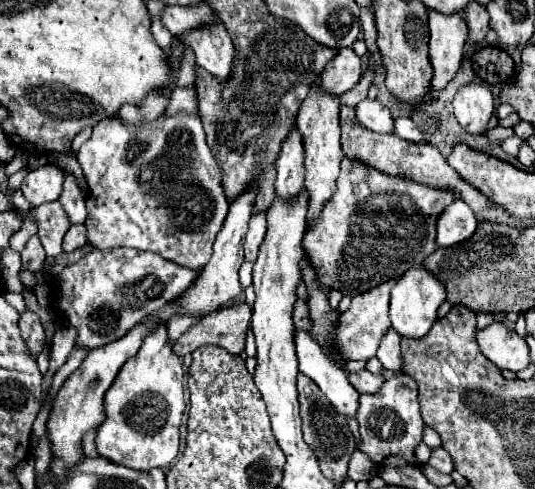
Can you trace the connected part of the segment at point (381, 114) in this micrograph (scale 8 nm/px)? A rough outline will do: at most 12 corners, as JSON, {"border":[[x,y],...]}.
{"border":[[379,100],[357,104],[357,120],[379,134],[393,134],[395,120]]}

